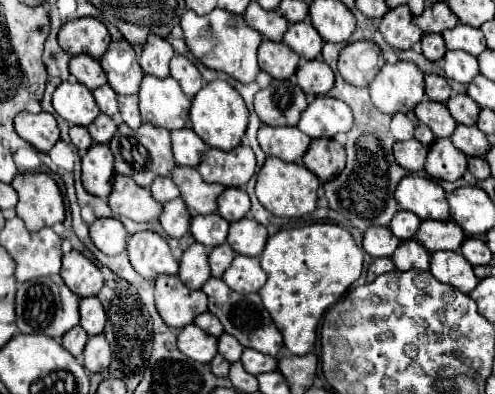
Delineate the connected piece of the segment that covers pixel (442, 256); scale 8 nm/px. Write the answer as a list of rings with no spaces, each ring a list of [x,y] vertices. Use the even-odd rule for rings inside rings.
[[[433,252],[431,274],[437,280],[455,286],[463,294],[469,294],[479,284],[473,274],[473,266],[463,258],[461,252]]]

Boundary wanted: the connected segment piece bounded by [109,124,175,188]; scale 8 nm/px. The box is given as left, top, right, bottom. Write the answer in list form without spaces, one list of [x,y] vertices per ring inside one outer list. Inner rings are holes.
[[[141,124],[139,130],[133,132],[133,138],[143,144],[149,152],[149,162],[145,168],[135,170],[131,168],[131,164],[125,162],[125,158],[121,156],[121,142],[119,142],[121,134],[117,134],[111,140],[111,150],[115,154],[115,172],[133,178],[139,186],[149,188],[151,182],[157,176],[169,176],[171,170],[175,168],[175,160],[173,160],[173,152],[171,152],[171,138],[169,138],[169,130],[153,126],[153,124]]]

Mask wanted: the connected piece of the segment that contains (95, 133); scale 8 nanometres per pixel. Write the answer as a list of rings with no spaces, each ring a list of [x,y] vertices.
[[[99,114],[97,120],[87,126],[87,130],[89,130],[89,134],[91,134],[91,138],[95,142],[107,144],[117,132],[117,122],[111,116],[107,116],[107,114]]]

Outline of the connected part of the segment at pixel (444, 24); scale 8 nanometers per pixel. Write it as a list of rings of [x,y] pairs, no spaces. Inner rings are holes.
[[[435,2],[435,4],[427,4],[423,14],[413,16],[413,22],[423,32],[437,32],[437,34],[441,34],[447,28],[455,28],[459,24],[459,18],[447,8],[445,2]]]

